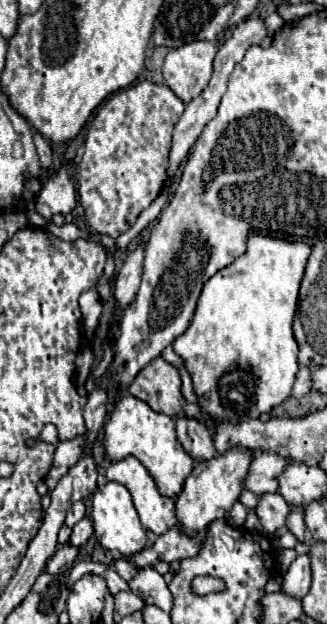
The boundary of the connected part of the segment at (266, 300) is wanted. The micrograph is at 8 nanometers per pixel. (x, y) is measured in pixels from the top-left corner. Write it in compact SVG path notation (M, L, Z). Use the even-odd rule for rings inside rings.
M252 233L248 237L246 253L206 281L188 331L180 335L172 347L184 361L184 367L192 377L194 393L198 395L198 405L208 417L238 423L250 417L260 417L290 397L298 373L298 345L292 326L308 255L310 247L304 243L286 243Z

